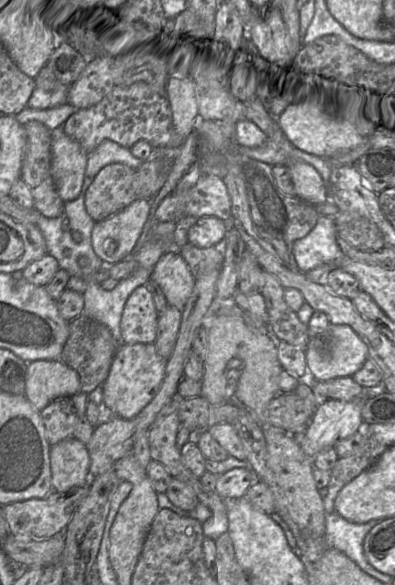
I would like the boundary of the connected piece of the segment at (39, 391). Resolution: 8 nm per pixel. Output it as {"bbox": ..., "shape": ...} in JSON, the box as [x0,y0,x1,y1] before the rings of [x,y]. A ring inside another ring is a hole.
{"bbox":[25,360,79,411],"shape":[[[39,360],[27,365],[25,396],[41,411],[52,401],[79,393],[78,373],[60,360]]]}

